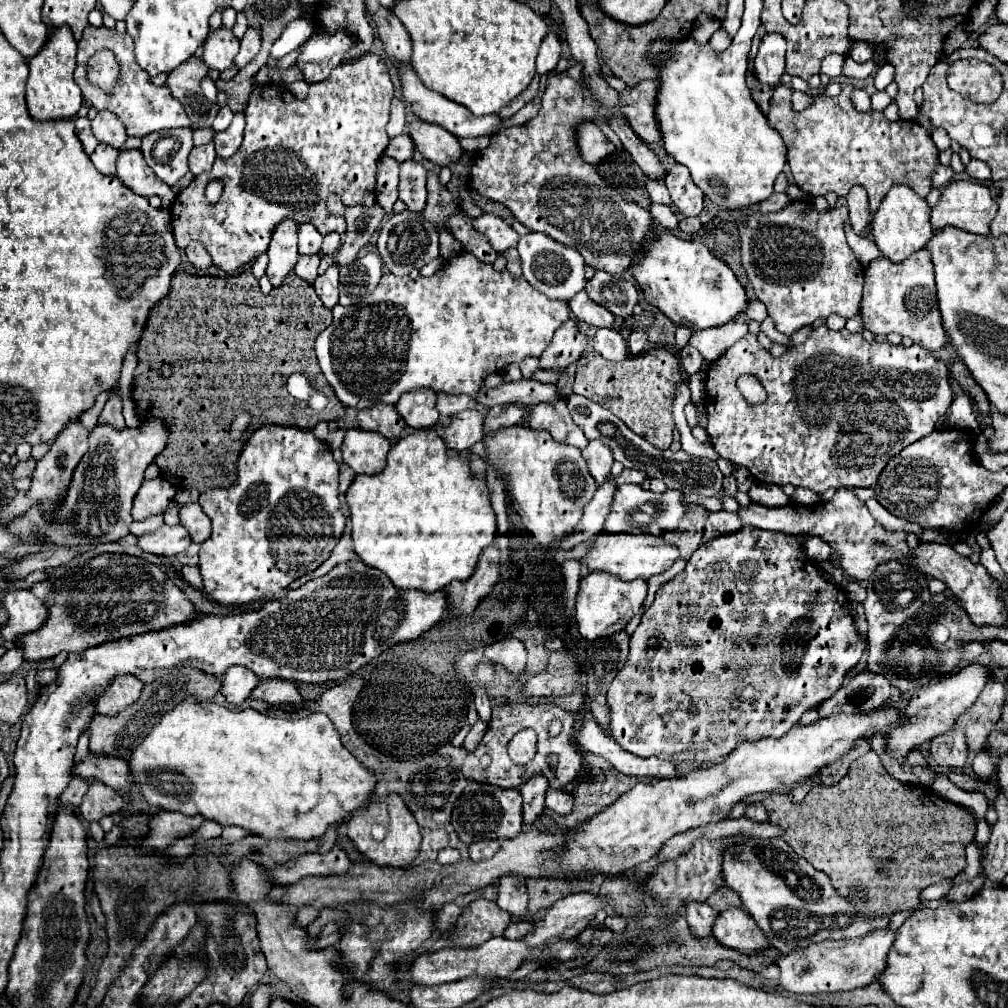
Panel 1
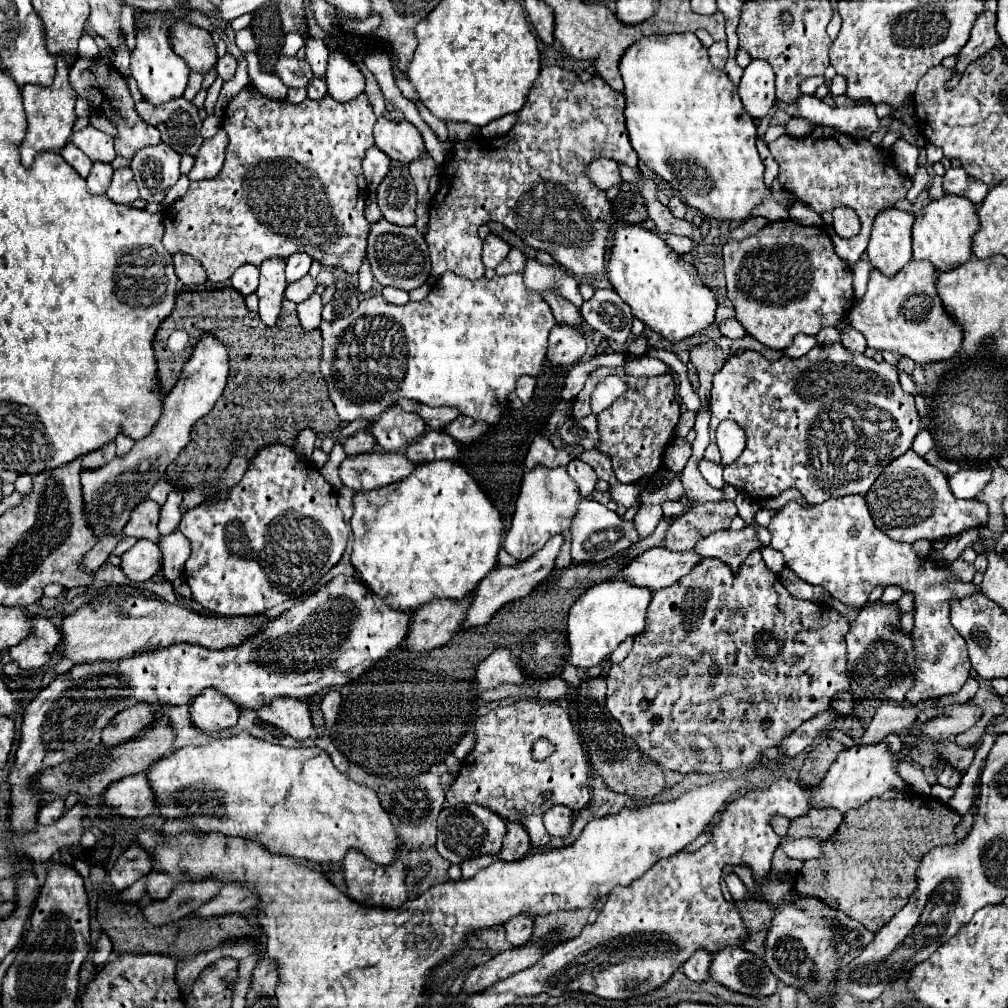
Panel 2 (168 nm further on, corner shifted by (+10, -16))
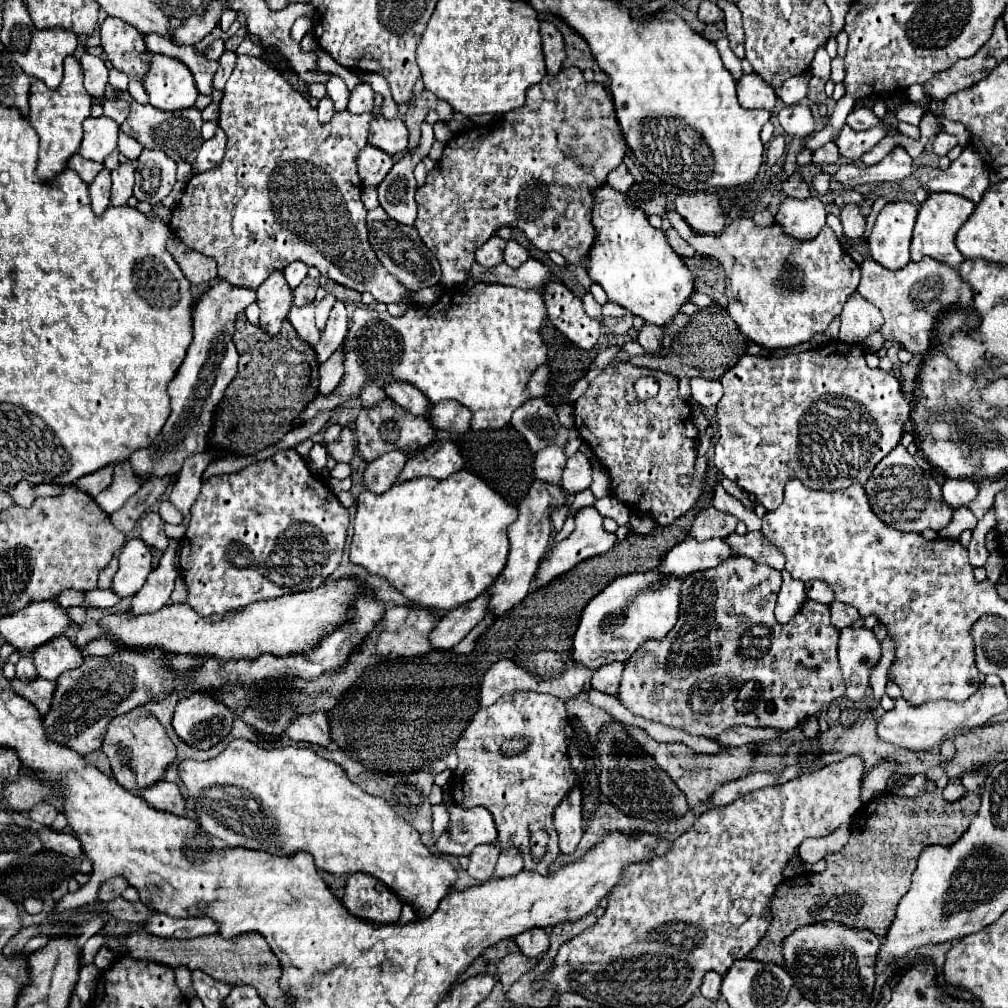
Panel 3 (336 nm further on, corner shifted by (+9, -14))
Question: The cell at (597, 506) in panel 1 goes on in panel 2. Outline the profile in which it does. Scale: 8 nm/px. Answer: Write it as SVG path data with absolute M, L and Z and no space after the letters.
M552 536L544 548L540 552L536 552L530 560L526 562L518 562L518 566L496 566L492 570L492 574L488 578L482 580L482 584L478 586L478 590L474 592L472 596L472 604L466 612L466 618L464 622L460 624L460 628L474 628L474 626L482 626L486 624L494 614L496 610L500 610L504 604L512 602L512 600L518 600L518 598L524 598L530 594L530 590L542 582L550 572L552 572L552 566L554 566L554 560L556 560L556 554L562 546L562 536Z

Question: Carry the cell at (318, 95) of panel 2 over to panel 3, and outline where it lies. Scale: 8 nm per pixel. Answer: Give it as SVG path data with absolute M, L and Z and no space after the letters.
M327 96L321 98L321 100L319 100L319 106L317 106L317 112L319 112L319 120L321 120L321 122L327 122L327 120L333 116L333 112L335 112L333 102L331 102Z

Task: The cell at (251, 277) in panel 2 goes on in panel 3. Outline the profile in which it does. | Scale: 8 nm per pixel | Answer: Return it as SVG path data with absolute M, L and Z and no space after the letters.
M219 280L209 292L203 294L203 298L199 300L195 312L193 312L193 340L187 348L187 356L183 360L183 366L177 370L175 378L169 382L169 388L167 388L167 394L171 398L171 416L169 420L165 422L165 426L161 428L161 432L157 434L157 438L149 444L149 448L141 448L141 450L135 450L131 456L129 456L129 464L135 472L137 478L141 478L143 482L151 480L151 478L163 478L163 476L173 476L181 470L183 462L187 456L191 454L197 454L197 452L203 452L205 450L205 434L209 432L211 424L213 424L213 412L215 412L215 406L219 404L219 400L223 398L223 392L225 388L229 386L229 382L235 378L237 374L237 360L239 360L239 354L233 346L233 332L235 332L235 318L241 310L245 310L251 302L255 302L255 292L249 290L249 288L239 288L239 286L233 286L225 280Z

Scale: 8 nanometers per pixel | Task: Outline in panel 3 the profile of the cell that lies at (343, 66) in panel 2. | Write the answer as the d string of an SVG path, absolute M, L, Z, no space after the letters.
M357 84L357 86L351 90L347 110L349 110L351 114L371 112L371 108L373 108L373 96L375 96L375 92L371 90L369 84Z

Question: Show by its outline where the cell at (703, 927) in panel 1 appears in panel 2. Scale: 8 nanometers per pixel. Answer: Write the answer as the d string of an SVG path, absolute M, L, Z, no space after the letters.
M698 952L696 956L692 956L692 960L688 960L688 964L684 964L684 974L692 980L692 982L706 982L710 978L710 962L712 962L712 956L708 956L706 952Z

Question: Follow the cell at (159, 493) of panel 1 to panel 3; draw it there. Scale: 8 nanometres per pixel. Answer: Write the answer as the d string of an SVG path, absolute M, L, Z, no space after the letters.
M149 512L145 514L145 518L141 518L141 538L147 546L153 546L153 548L159 548L159 550L165 550L167 548L167 536L163 532L163 520L159 516L159 512Z

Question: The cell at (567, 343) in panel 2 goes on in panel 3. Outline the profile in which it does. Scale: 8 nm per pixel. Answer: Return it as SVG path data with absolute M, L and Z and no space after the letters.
M553 280L543 290L543 298L549 312L549 322L559 330L563 336L567 336L575 346L583 350L591 350L599 336L601 326L595 318L589 318L581 306L581 300L571 294L571 290Z

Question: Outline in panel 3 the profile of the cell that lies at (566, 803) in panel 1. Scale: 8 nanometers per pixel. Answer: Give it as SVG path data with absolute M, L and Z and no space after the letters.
M571 792L559 806L553 810L553 824L559 834L559 848L565 854L573 854L581 834L583 834L583 814L581 814L581 792Z

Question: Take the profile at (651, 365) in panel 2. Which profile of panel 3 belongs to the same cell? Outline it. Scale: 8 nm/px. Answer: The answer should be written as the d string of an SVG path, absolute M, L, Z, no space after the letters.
M691 378L691 390L693 398L703 404L705 408L711 404L717 404L721 398L721 384L717 380L703 380L703 378Z

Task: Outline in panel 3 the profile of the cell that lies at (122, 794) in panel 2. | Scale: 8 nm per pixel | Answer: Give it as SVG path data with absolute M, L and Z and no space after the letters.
M161 780L161 782L155 782L153 786L143 788L141 792L137 790L137 794L157 810L165 810L165 812L171 812L171 814L177 814L177 816L185 814L185 800L179 794L175 784Z

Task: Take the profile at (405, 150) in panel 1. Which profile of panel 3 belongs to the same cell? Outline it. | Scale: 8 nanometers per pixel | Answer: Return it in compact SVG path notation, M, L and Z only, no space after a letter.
M365 146L357 156L357 168L363 184L379 186L381 180L391 170L391 166L393 166L391 156L385 154L383 150L377 150L375 146Z

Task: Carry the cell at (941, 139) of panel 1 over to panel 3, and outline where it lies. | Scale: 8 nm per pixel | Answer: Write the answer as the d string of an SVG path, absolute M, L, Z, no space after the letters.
M941 130L941 132L935 136L933 152L935 152L937 156L945 156L953 146L957 146L955 136L951 136L951 134L947 134L947 132L943 132L943 130Z

